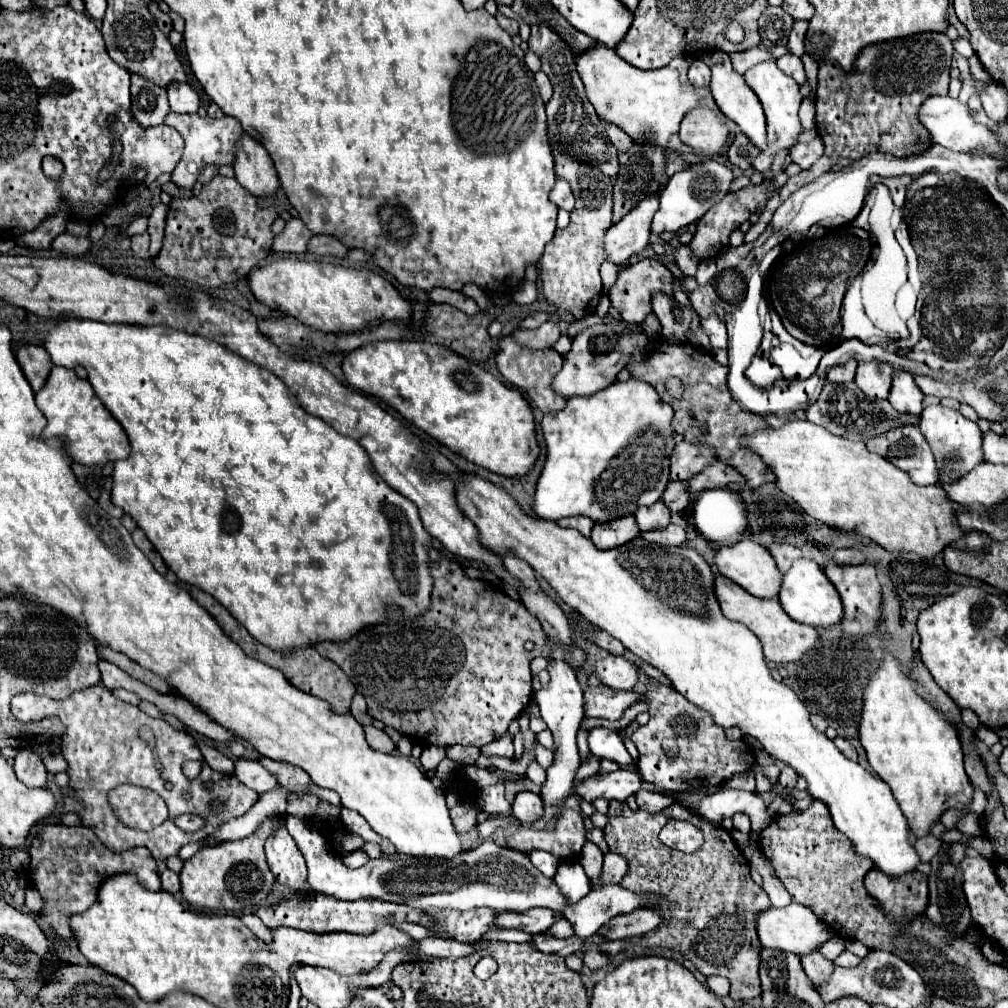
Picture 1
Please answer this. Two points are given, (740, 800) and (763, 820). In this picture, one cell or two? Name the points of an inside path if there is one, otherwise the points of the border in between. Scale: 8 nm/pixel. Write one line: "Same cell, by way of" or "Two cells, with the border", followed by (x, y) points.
Same cell, by way of (752, 808)

